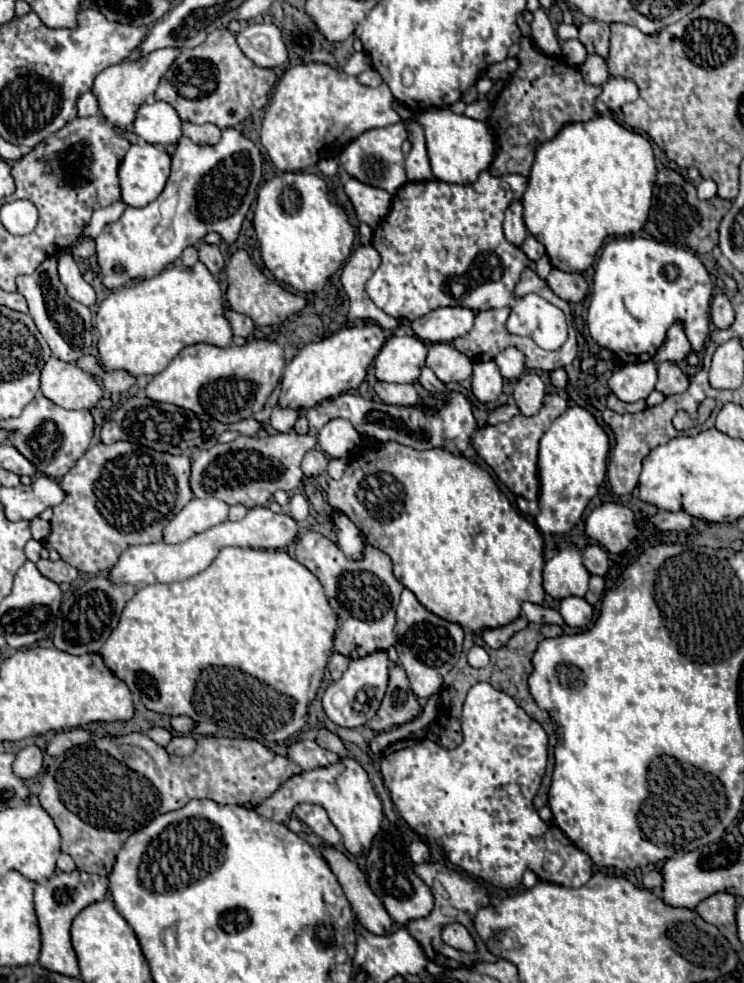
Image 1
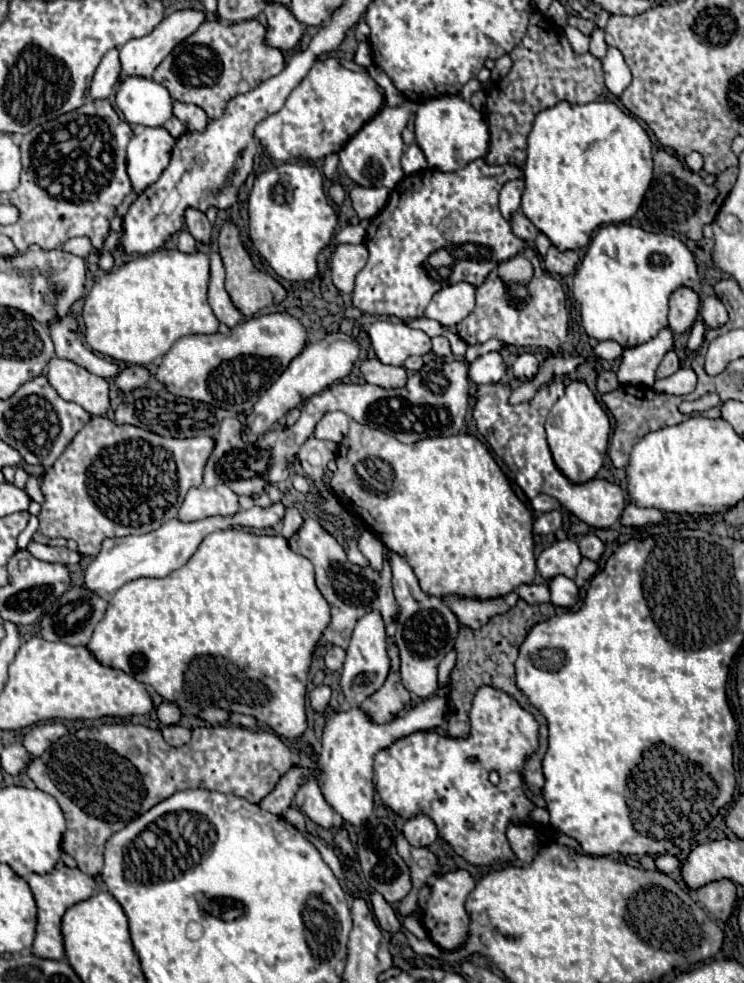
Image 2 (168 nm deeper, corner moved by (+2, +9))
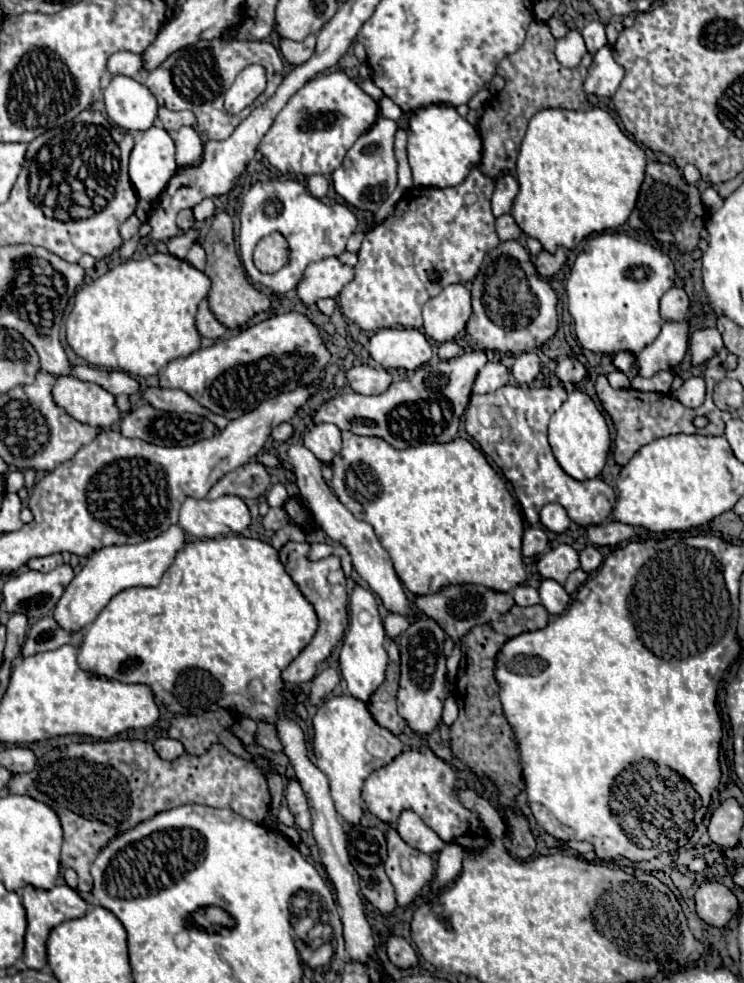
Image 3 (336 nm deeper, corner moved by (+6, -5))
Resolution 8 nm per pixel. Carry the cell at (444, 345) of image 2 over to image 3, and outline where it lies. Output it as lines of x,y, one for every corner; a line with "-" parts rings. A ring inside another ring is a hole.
444,342
438,346
438,358
440,360
452,360
454,356
458,356
460,348
454,342

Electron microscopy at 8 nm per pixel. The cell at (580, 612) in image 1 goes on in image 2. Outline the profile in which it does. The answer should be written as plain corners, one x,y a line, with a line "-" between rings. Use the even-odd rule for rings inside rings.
554,576
550,580
550,602
562,608
570,608
574,606
578,600
578,586
574,584
574,580
566,578
566,576

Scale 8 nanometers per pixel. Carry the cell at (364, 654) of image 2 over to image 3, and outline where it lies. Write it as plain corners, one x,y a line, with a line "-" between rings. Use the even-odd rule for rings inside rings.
354,584
350,596
350,626
346,632
346,640
340,650
340,672
348,684
348,694
360,702
368,702
368,698
378,690
384,682
388,654
384,650
384,626
378,614
378,602
374,594
360,584

